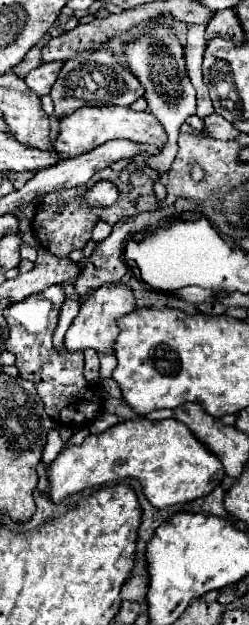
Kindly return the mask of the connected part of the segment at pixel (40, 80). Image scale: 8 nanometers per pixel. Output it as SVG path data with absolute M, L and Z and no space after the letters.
M62 62L42 64L42 66L38 66L36 70L32 70L32 72L24 78L24 82L26 82L28 88L34 90L38 96L44 96L44 94L50 92L50 88L52 88L52 84L54 84L58 72L60 72L60 68L62 68Z

